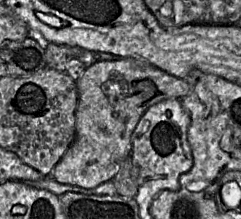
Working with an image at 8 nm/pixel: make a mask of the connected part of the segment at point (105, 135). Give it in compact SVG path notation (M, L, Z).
M132 59L97 62L85 70L76 84L75 140L50 177L58 183L86 189L113 180L121 163L130 155L132 134L140 118L151 106L164 100L181 100L190 92L186 79Z

